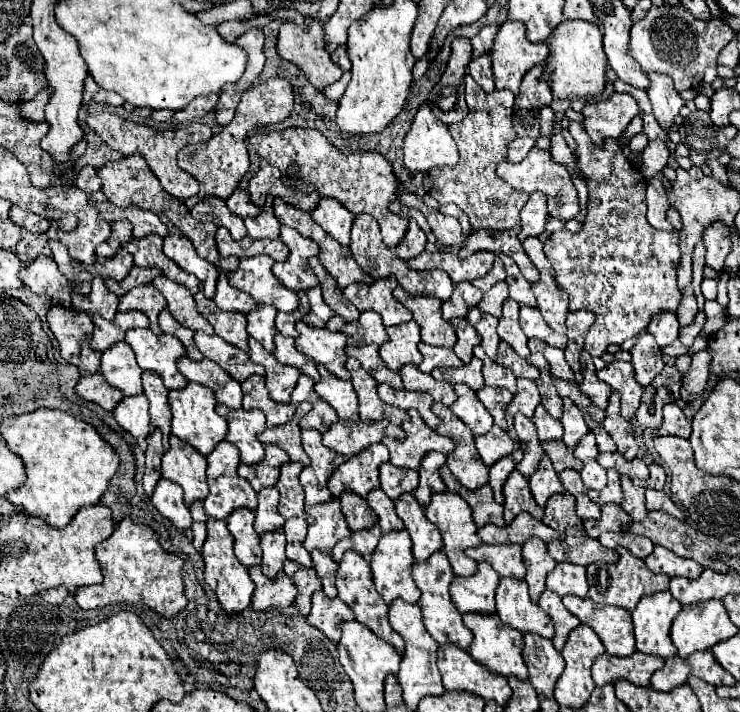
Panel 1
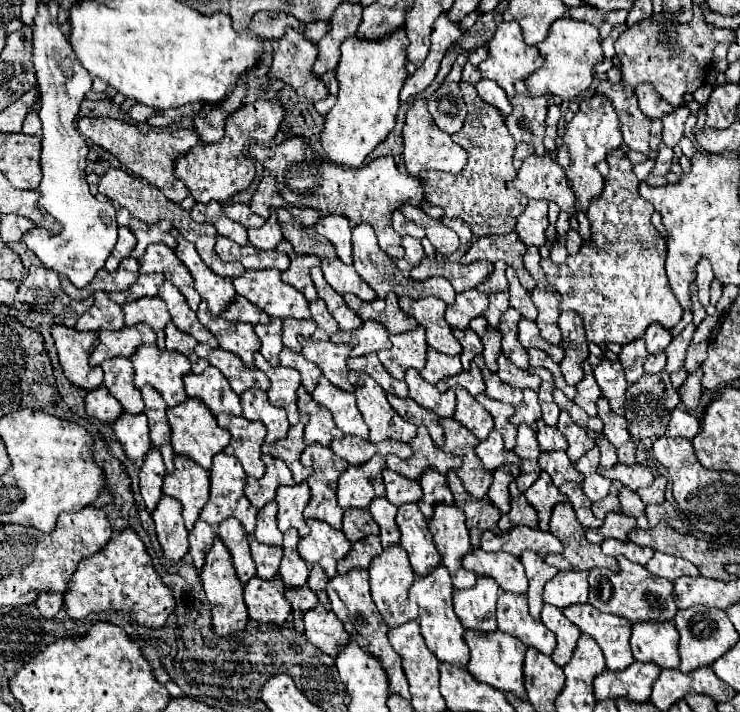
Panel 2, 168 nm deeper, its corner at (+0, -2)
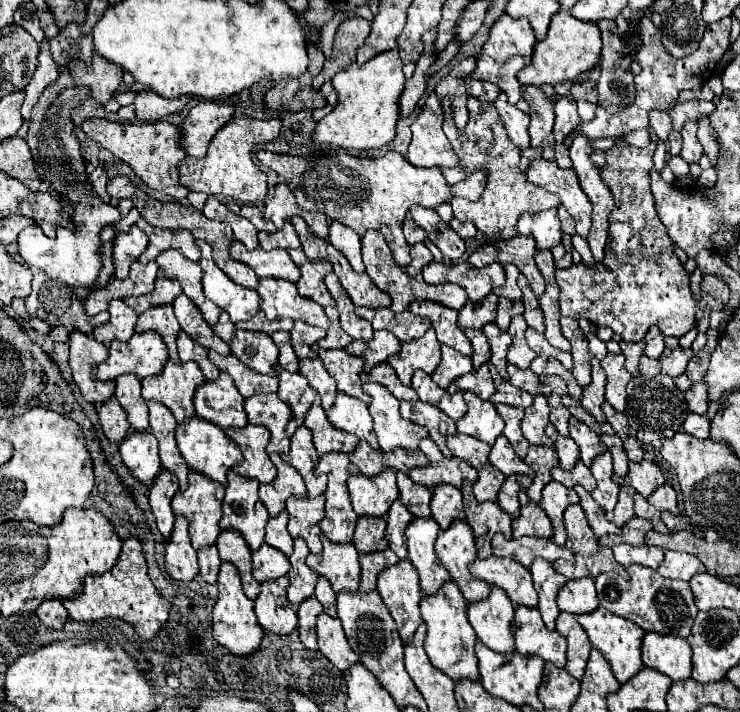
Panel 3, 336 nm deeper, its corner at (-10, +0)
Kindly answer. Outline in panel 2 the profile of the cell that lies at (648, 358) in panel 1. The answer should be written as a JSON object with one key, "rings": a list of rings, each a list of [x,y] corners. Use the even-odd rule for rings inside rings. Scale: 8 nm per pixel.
{"rings":[[[636,339],[636,341],[632,341],[632,343],[622,347],[620,363],[624,367],[628,383],[634,383],[634,381],[638,381],[644,375],[646,359],[648,359],[648,351],[646,351],[644,339]]]}

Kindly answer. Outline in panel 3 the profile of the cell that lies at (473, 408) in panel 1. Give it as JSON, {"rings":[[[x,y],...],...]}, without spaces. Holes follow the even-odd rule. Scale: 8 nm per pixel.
{"rings":[[[466,391],[464,399],[468,405],[468,411],[462,419],[456,421],[456,429],[460,433],[472,435],[472,437],[492,445],[498,439],[498,435],[502,435],[502,429],[504,429],[502,417],[496,413],[496,409],[490,401],[482,401],[474,393]]]}

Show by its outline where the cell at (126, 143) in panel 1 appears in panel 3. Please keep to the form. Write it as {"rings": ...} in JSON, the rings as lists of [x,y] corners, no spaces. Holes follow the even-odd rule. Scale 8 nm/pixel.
{"rings":[[[88,119],[82,123],[82,131],[94,139],[100,147],[108,149],[116,159],[126,163],[142,181],[154,191],[166,193],[180,201],[190,191],[178,183],[178,163],[186,157],[184,149],[178,147],[180,129],[166,121],[156,123],[114,123],[108,119]]]}

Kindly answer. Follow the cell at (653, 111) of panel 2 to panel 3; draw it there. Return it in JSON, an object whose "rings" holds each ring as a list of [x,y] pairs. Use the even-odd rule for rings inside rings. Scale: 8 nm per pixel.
{"rings":[[[686,101],[686,103],[676,103],[668,113],[672,117],[672,125],[676,131],[682,131],[686,121],[698,121],[702,115],[710,115],[714,111],[712,101]]]}

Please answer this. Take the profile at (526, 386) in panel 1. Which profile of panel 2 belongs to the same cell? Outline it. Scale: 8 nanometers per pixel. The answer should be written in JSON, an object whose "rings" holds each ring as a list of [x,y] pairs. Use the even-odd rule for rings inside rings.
{"rings":[[[526,389],[524,391],[524,399],[522,403],[516,407],[516,413],[512,415],[512,423],[514,425],[520,425],[520,423],[526,423],[530,427],[536,429],[536,421],[540,419],[542,415],[542,409],[538,405],[538,395],[532,391],[532,389]]]}

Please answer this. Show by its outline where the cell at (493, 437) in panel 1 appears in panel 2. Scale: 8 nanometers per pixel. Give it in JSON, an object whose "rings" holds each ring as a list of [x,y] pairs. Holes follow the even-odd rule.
{"rings":[[[492,431],[484,441],[478,443],[476,447],[476,455],[480,457],[482,465],[488,469],[488,471],[494,471],[502,465],[520,465],[520,459],[514,451],[508,451],[504,447],[504,441],[502,441],[502,435],[498,431]]]}

